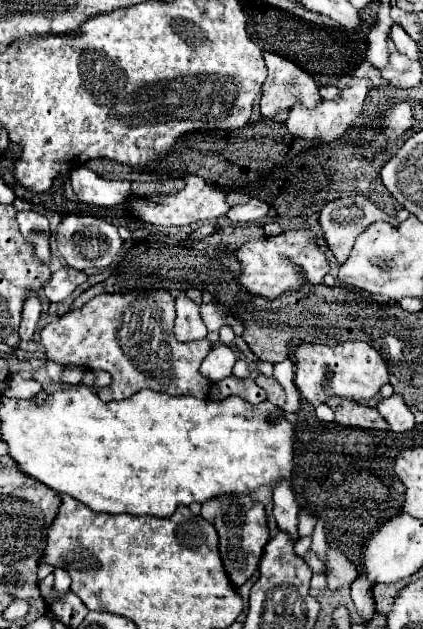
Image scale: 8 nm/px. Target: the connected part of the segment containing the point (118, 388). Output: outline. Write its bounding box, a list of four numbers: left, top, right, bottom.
[41,290,211,400]

